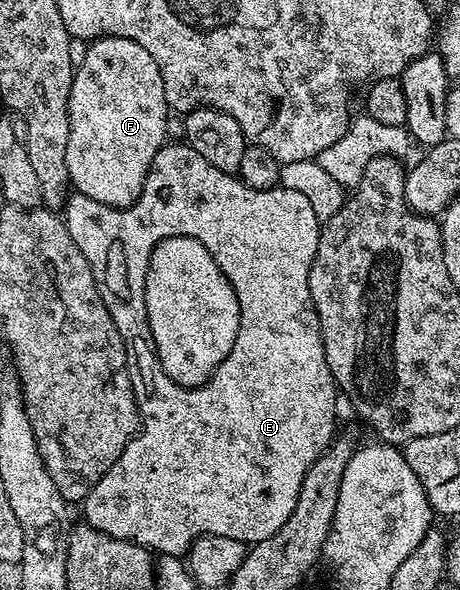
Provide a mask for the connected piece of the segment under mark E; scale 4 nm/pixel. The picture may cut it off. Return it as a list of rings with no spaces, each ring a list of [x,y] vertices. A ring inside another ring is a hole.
[[[169,142],[159,150],[159,154],[155,154],[143,190],[130,208],[112,208],[103,202],[95,202],[95,198],[87,198],[82,192],[74,191],[65,201],[63,219],[71,238],[75,238],[75,246],[79,246],[79,250],[83,250],[83,258],[87,258],[87,262],[91,266],[99,294],[103,298],[119,334],[125,339],[127,367],[133,383],[133,393],[137,399],[139,413],[137,435],[125,447],[123,454],[119,454],[119,458],[113,463],[111,470],[107,470],[107,474],[103,474],[103,478],[91,490],[91,494],[85,497],[83,501],[84,519],[92,528],[111,538],[130,540],[132,544],[141,544],[154,553],[178,558],[184,557],[190,546],[200,536],[235,538],[247,546],[263,542],[263,538],[271,538],[271,534],[278,532],[283,526],[283,522],[287,522],[287,518],[291,518],[307,470],[329,449],[329,445],[333,443],[335,433],[338,431],[336,428],[339,389],[337,380],[331,374],[331,366],[327,366],[327,354],[323,346],[319,314],[315,310],[315,302],[311,298],[311,286],[309,285],[309,267],[315,262],[315,250],[319,250],[323,223],[315,214],[315,210],[311,210],[311,202],[307,202],[307,198],[303,198],[303,194],[299,194],[299,190],[287,190],[280,186],[267,190],[255,190],[244,184],[234,173],[224,172],[211,166],[211,162],[207,162],[207,158],[203,158],[203,154],[199,154],[188,144]],[[172,236],[197,239],[207,248],[211,258],[218,264],[219,270],[234,288],[241,311],[238,336],[235,338],[235,344],[231,347],[231,352],[227,354],[226,360],[215,369],[213,376],[200,388],[184,388],[177,385],[164,373],[160,366],[160,358],[154,348],[151,326],[148,325],[144,290],[149,259],[152,258],[153,248],[161,240],[169,239]]]

